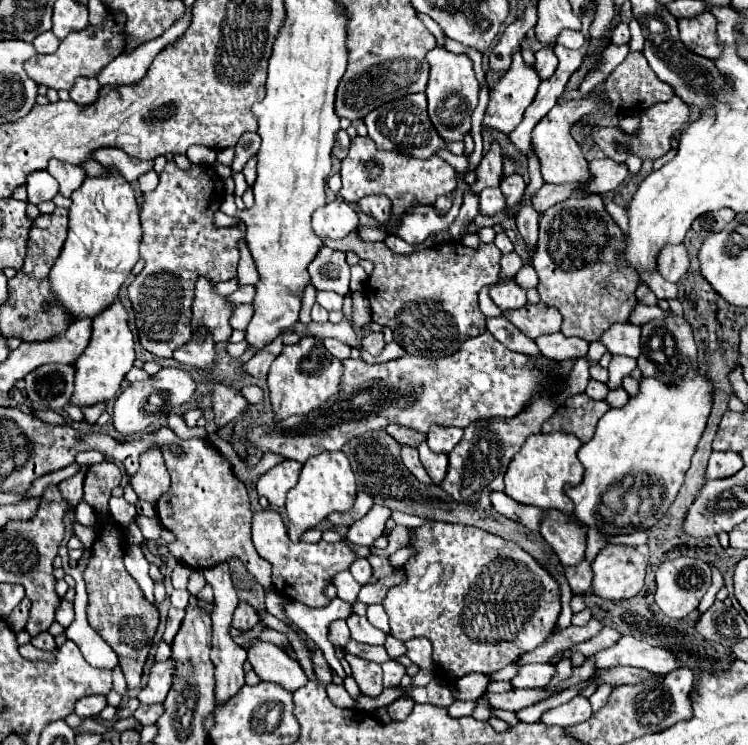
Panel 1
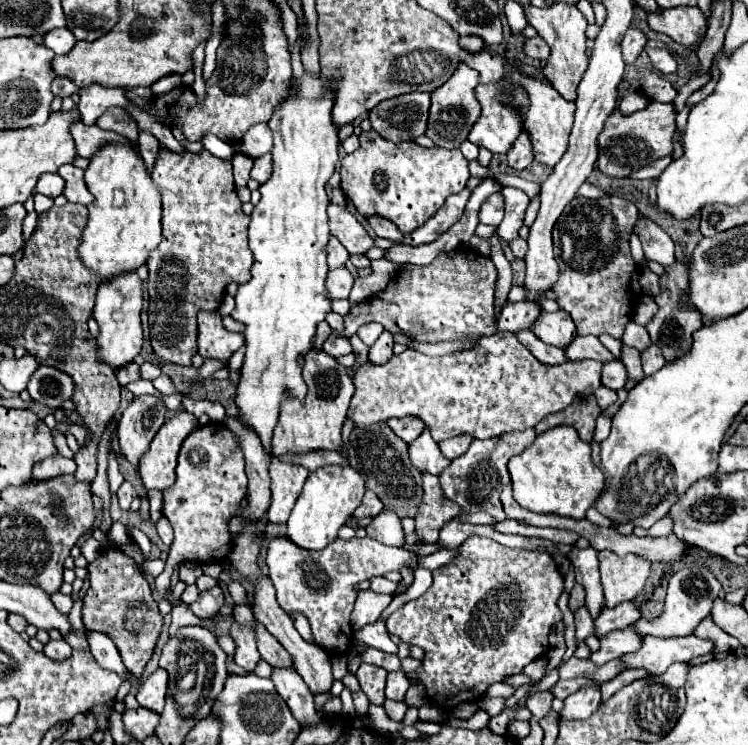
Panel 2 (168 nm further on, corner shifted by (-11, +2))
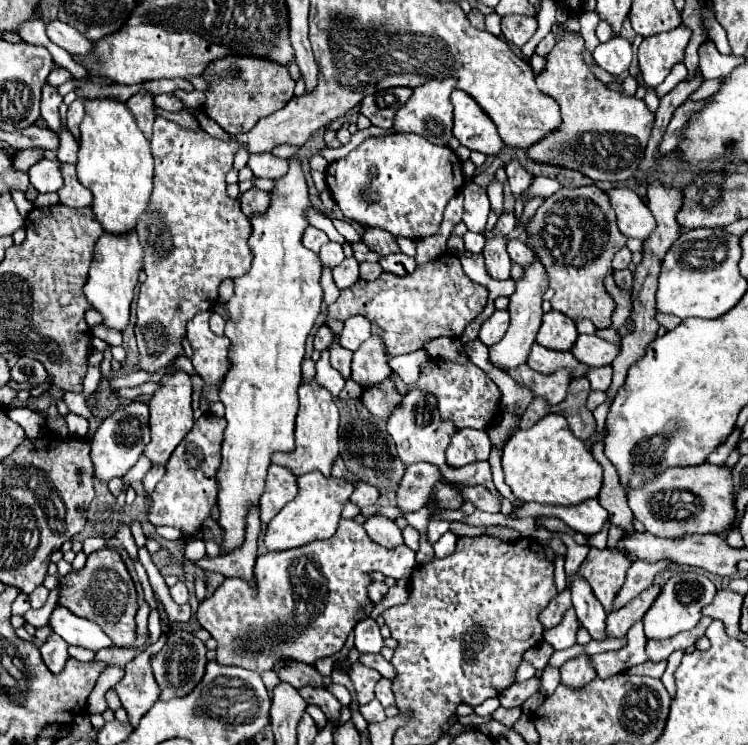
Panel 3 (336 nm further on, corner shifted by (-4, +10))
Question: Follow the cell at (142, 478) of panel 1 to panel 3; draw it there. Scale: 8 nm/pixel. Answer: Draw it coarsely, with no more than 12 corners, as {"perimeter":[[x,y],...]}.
{"perimeter":[[182,369],[158,381],[150,407],[158,465],[192,429],[192,381]]}

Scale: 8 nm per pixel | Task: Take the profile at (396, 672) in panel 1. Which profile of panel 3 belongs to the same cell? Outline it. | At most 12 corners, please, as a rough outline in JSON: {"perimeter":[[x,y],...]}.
{"perimeter":[[378,681],[376,699],[384,707],[394,705],[390,681]]}

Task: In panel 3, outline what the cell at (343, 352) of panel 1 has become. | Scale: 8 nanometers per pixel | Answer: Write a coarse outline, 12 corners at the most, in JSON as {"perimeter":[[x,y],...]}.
{"perimeter":[[326,325],[314,335],[314,349],[332,345],[332,331]]}

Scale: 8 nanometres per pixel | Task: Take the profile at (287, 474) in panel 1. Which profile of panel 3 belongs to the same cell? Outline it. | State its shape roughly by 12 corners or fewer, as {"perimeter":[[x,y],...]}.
{"perimeter":[[270,465],[260,499],[268,525],[296,497],[296,477]]}

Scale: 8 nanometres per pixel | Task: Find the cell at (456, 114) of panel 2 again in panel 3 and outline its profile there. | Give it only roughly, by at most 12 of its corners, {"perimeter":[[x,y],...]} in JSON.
{"perimeter":[[428,81],[396,111],[394,131],[452,139],[456,81]]}

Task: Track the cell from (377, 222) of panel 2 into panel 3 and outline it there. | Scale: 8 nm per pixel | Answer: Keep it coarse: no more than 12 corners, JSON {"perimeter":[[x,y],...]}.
{"perimeter":[[366,229],[362,241],[380,257],[400,251],[396,237]]}

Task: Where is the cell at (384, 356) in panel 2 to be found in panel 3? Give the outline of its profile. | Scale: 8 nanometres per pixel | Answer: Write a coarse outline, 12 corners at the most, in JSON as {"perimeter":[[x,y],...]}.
{"perimeter":[[380,337],[352,355],[352,379],[366,389],[392,373]]}

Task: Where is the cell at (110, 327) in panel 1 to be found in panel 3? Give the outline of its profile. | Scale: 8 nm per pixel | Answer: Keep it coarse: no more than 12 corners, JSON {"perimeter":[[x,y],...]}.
{"perimeter":[[102,233],[84,293],[124,331],[144,249],[136,233]]}

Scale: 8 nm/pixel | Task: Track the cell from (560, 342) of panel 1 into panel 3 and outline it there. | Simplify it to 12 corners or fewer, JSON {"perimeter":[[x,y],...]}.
{"perimeter":[[580,335],[572,353],[590,367],[616,359],[620,345]]}

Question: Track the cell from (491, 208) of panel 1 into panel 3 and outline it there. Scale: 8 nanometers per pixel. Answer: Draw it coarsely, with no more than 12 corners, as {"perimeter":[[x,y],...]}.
{"perimeter":[[470,181],[464,189],[464,225],[484,233],[490,213],[486,189]]}

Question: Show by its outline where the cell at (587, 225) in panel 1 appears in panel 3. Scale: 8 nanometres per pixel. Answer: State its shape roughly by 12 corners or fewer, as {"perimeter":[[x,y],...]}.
{"perimeter":[[562,187],[528,219],[552,309],[608,329],[626,243],[608,195]]}

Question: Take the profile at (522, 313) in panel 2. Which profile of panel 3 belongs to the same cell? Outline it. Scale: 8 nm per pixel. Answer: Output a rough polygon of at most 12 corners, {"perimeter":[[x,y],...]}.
{"perimeter":[[494,311],[482,323],[478,339],[498,343],[508,329],[508,311]]}

